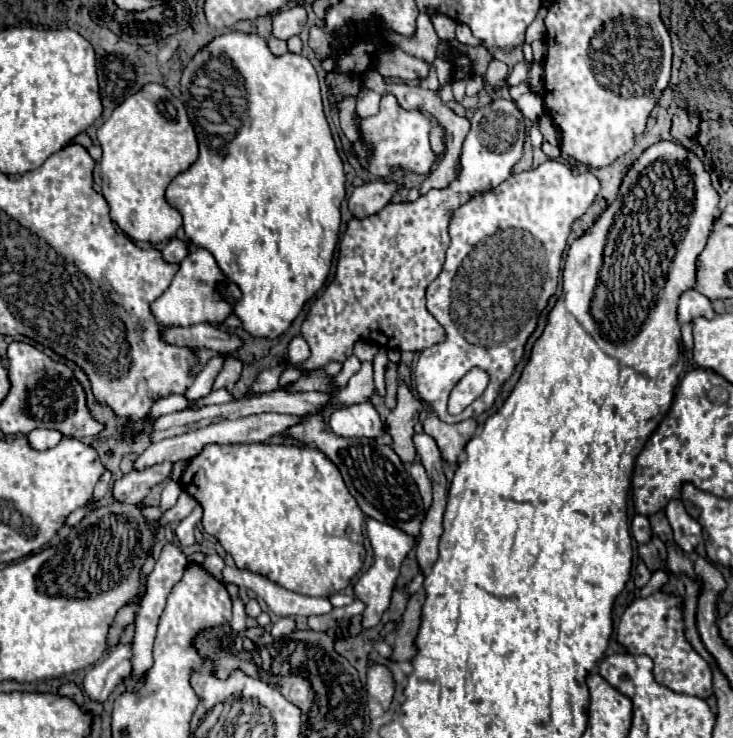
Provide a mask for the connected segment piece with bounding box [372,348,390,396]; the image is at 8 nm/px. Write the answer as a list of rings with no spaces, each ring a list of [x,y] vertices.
[[[380,348],[378,354],[376,354],[376,358],[372,360],[372,364],[374,364],[374,384],[376,384],[376,394],[380,394],[380,396],[384,396],[384,372],[386,372],[386,364],[388,364],[388,362],[390,362],[390,360],[388,360],[386,350]]]

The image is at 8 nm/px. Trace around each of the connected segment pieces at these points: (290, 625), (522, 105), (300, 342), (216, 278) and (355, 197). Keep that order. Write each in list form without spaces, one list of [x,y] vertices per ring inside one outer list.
[[[280,618],[274,626],[272,626],[272,636],[288,636],[296,630],[296,622],[292,618]]]
[[[522,94],[518,100],[516,100],[520,112],[528,118],[528,120],[536,120],[544,114],[544,104],[542,104],[542,98],[540,96],[534,96],[534,94]]]
[[[294,336],[288,346],[288,360],[292,364],[298,364],[298,362],[304,362],[308,356],[310,356],[310,348],[308,348],[306,340],[302,336]]]
[[[196,248],[180,262],[180,270],[176,272],[170,288],[152,304],[152,314],[164,326],[186,328],[200,322],[222,324],[230,314],[234,314],[234,302],[240,300],[240,296],[240,288],[224,280],[214,256],[204,248]]]
[[[392,180],[366,182],[352,192],[352,198],[348,200],[348,208],[350,208],[352,216],[356,216],[356,218],[372,216],[372,214],[380,212],[388,202],[392,202],[392,198],[396,196],[398,190],[400,190],[400,186]]]

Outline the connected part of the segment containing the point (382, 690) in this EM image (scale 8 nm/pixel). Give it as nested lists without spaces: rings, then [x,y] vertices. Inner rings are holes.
[[[374,662],[368,670],[368,680],[366,680],[366,690],[368,694],[384,706],[384,710],[390,708],[390,702],[394,698],[394,678],[392,672],[386,664]]]

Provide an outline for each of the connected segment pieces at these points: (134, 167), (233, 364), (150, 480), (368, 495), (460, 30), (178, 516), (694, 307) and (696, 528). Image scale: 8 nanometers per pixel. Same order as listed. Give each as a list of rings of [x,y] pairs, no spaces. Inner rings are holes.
[[[154,82],[144,84],[136,94],[128,96],[120,106],[116,106],[114,112],[112,112],[112,116],[98,128],[98,142],[100,142],[102,152],[104,152],[104,156],[102,156],[102,160],[100,160],[100,170],[102,170],[102,172],[100,172],[100,174],[102,174],[102,176],[100,176],[100,178],[102,178],[102,194],[104,194],[104,198],[106,198],[108,206],[110,206],[110,216],[112,216],[112,220],[114,220],[130,238],[134,238],[134,240],[142,240],[142,242],[152,242],[152,244],[156,244],[156,242],[162,242],[162,240],[172,238],[172,236],[176,234],[176,230],[182,226],[182,214],[180,214],[174,206],[168,204],[164,192],[166,192],[170,180],[172,180],[176,174],[184,172],[184,170],[186,170],[190,164],[194,164],[196,158],[198,158],[198,140],[196,140],[194,128],[192,128],[192,124],[190,124],[190,120],[188,120],[188,114],[186,114],[184,104],[182,104],[178,98],[174,98],[172,92],[170,92],[166,86],[154,84]]]
[[[228,356],[226,362],[224,362],[224,366],[222,366],[222,370],[220,370],[220,374],[216,376],[212,388],[214,388],[214,390],[226,388],[226,390],[232,392],[234,384],[236,384],[238,378],[240,378],[240,372],[242,372],[242,360],[240,360],[240,358],[234,358],[234,356]]]
[[[156,464],[144,472],[128,472],[120,480],[114,482],[114,498],[130,504],[142,504],[142,498],[150,492],[152,486],[170,478],[174,464]]]
[[[322,412],[314,416],[304,416],[302,424],[292,426],[288,432],[284,432],[284,436],[298,438],[312,448],[322,450],[340,468],[350,494],[356,498],[358,506],[368,518],[392,524],[412,536],[420,534],[420,526],[424,520],[424,506],[416,484],[410,480],[406,466],[400,462],[400,458],[392,448],[380,446],[376,440],[368,438],[342,438],[332,432],[326,432],[322,424]]]
[[[458,23],[457,25],[456,39],[460,43],[470,46],[477,46],[482,43],[479,39],[472,36],[472,32],[470,32],[470,28],[468,28],[466,24],[462,24],[462,23]]]
[[[185,494],[181,495],[175,506],[167,510],[162,518],[156,522],[156,526],[158,526],[159,529],[165,524],[179,523],[192,512],[196,505],[196,500],[194,500],[190,494],[189,498]]]
[[[688,290],[680,296],[678,320],[680,320],[680,324],[686,324],[686,322],[692,322],[698,316],[704,316],[706,320],[712,320],[716,316],[716,312],[712,310],[710,300],[706,296],[702,296],[698,290]]]
[[[672,500],[666,506],[666,516],[668,516],[670,526],[674,530],[676,544],[684,552],[694,552],[694,548],[700,542],[700,534],[702,534],[700,524],[688,516],[688,512],[684,510],[684,504],[680,500]]]

